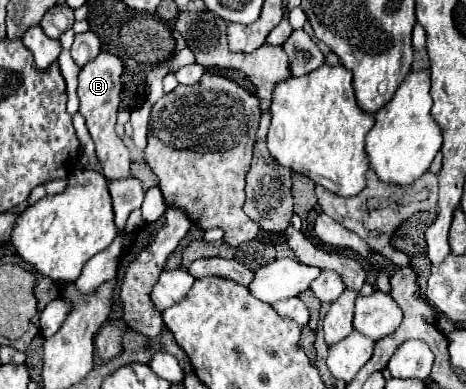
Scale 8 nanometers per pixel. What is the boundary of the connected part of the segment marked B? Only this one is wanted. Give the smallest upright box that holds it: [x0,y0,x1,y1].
[78,52,130,180]

